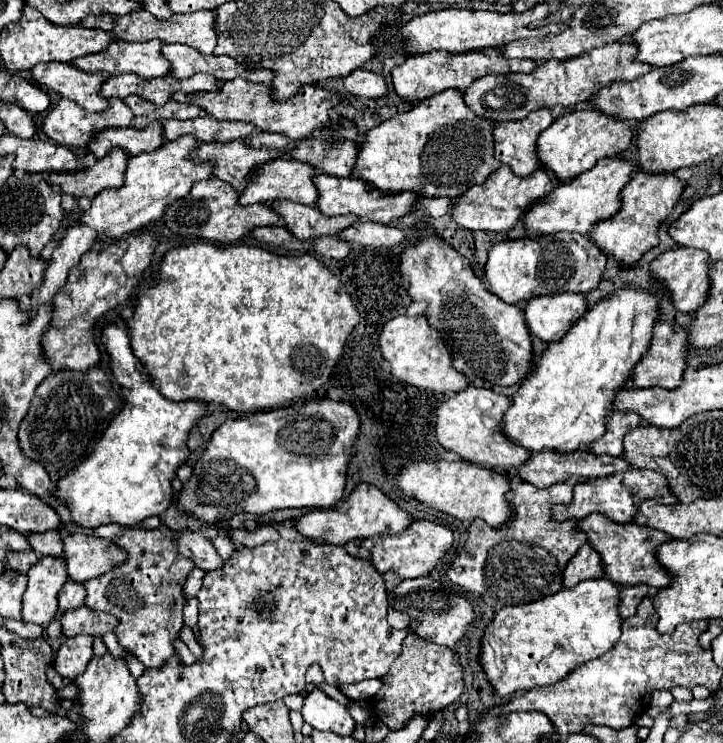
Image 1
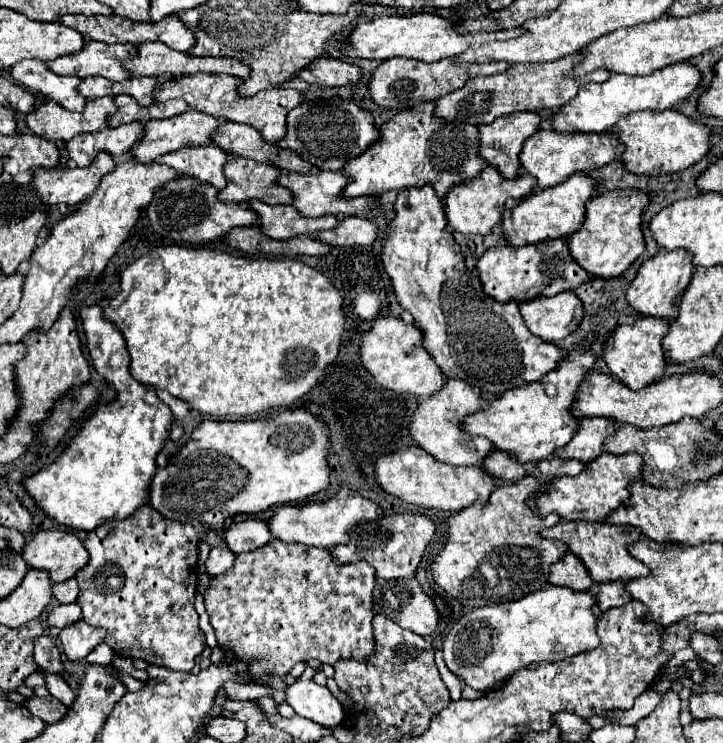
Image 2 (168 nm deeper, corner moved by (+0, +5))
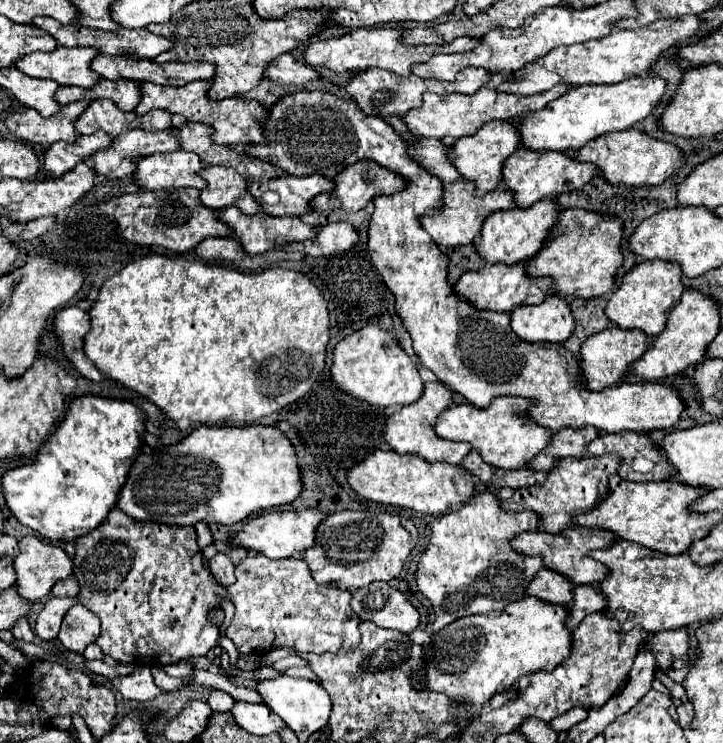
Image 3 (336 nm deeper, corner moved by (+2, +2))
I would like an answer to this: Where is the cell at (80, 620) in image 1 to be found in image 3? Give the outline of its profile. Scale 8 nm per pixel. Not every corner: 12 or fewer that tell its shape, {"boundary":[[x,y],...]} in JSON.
{"boundary":[[51,597],[37,617],[35,633],[57,639],[59,627],[75,599]]}

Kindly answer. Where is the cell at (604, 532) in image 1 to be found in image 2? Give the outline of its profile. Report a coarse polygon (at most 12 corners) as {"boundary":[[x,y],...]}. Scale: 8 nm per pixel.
{"boundary":[[559,522],[541,536],[565,542],[595,584],[647,574],[627,544],[641,530]]}

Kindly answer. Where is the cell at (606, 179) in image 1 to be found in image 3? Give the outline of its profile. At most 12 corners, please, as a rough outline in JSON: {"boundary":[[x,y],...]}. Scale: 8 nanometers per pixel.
{"boundary":[[555,197],[491,213],[479,255],[507,265],[535,257],[559,217]]}

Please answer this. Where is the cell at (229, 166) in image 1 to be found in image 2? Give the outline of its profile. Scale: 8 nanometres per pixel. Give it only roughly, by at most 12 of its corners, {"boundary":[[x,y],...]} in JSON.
{"boundary":[[217,146],[159,156],[179,176],[225,188],[229,160]]}

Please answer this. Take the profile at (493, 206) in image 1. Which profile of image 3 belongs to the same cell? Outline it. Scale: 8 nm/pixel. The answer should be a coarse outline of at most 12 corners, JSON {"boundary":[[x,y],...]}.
{"boundary":[[443,185],[441,215],[423,217],[439,247],[469,245],[491,213],[513,207],[511,189],[475,197]]}

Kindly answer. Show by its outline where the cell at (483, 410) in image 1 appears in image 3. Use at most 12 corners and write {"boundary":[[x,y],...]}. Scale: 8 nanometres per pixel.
{"boundary":[[441,381],[385,421],[399,455],[461,465],[471,445],[441,439],[437,417],[453,405]]}

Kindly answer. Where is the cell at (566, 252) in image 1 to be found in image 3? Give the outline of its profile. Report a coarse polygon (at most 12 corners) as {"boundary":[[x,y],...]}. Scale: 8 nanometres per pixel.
{"boundary":[[485,263],[455,291],[477,309],[511,313],[545,301],[553,277],[527,263]]}

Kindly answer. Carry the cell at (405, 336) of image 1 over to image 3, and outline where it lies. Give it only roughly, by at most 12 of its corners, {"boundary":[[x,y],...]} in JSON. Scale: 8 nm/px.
{"boundary":[[379,325],[339,341],[339,389],[377,407],[423,395],[417,365]]}

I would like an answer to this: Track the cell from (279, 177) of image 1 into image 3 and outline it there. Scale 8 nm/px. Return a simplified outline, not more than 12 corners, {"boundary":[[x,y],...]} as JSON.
{"boundary":[[205,167],[209,185],[201,203],[213,209],[237,205],[255,215],[261,205],[247,191],[247,179],[231,167]]}

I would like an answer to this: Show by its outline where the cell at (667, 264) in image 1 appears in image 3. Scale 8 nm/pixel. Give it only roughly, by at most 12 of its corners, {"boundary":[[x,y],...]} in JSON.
{"boundary":[[641,261],[607,303],[623,329],[659,335],[683,295],[679,263]]}

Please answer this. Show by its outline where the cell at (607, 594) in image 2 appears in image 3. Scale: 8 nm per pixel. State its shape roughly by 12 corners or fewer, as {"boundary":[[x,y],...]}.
{"boundary":[[595,585],[573,589],[567,625],[575,629],[587,615],[603,611],[607,599]]}

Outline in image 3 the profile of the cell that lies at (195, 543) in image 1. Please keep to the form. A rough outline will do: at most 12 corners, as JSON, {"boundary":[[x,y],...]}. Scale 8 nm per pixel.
{"boundary":[[217,553],[211,559],[211,575],[219,585],[235,581],[229,555]]}

